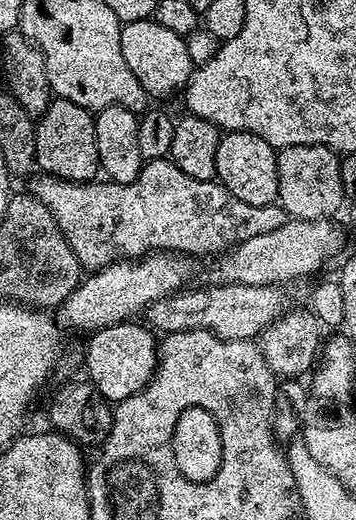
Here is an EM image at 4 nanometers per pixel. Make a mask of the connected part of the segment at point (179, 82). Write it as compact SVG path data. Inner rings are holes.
M152 19L147 21L127 21L122 24L119 35L119 47L123 47L123 59L131 67L131 75L139 79L146 98L173 97L182 92L193 78L195 62L187 55L187 43L184 37L159 27Z

